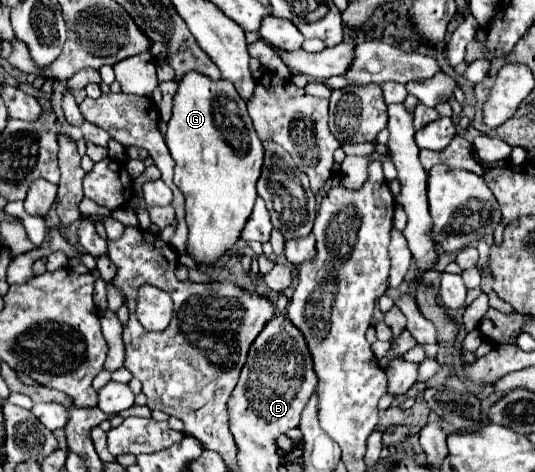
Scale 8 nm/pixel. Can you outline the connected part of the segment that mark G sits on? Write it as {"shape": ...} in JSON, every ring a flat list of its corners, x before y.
{"shape":[[189,71,177,85,179,87,173,97,173,115,167,123,165,143,171,151,171,157,175,159,175,185,185,195,185,219,189,227,187,253,197,263,213,265,223,253,227,253,237,243,239,233,251,215,251,209,257,199,255,183,261,175,265,149,247,113,247,105,237,95,233,83,227,83,225,79,213,81,203,73]]}

